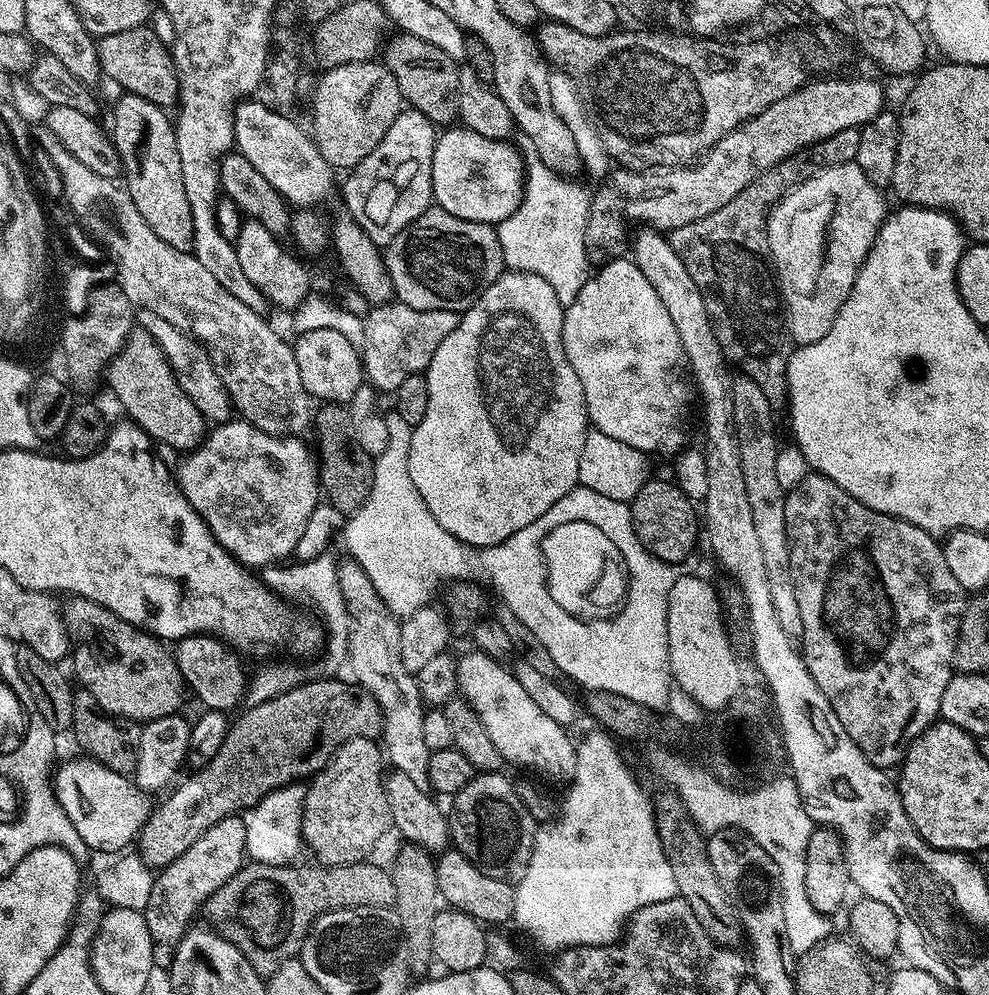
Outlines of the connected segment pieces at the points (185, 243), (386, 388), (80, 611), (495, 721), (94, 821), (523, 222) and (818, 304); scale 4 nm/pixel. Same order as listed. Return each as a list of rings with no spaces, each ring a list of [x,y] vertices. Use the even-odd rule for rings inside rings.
[[[124,94],[121,97],[112,112],[110,135],[120,156],[123,183],[128,189],[134,206],[138,206],[138,214],[146,218],[150,230],[154,230],[154,234],[158,234],[162,242],[183,252],[189,251],[192,247],[194,222],[190,218],[190,202],[186,202],[186,190],[182,186],[182,162],[178,159],[178,142],[173,121],[169,113],[167,116],[164,113],[165,109],[159,104],[146,102],[146,98],[135,94]]]
[[[399,302],[377,304],[369,307],[368,315],[364,321],[364,343],[362,345],[362,359],[364,361],[364,374],[369,385],[373,384],[380,392],[394,394],[402,382],[410,375],[418,375],[427,369],[430,358],[434,358],[434,350],[454,330],[458,316],[450,310],[414,310],[410,306]]]
[[[72,598],[66,604],[66,619],[70,637],[70,661],[76,676],[81,680],[83,691],[94,694],[100,711],[117,718],[147,722],[163,716],[171,716],[180,704],[182,681],[180,671],[171,651],[150,632],[136,628],[130,622],[118,618],[110,610],[89,600]]]
[[[471,650],[458,660],[459,691],[463,699],[482,718],[482,726],[490,733],[494,746],[498,746],[501,756],[509,765],[521,764],[524,768],[537,768],[548,772],[552,780],[571,781],[576,769],[577,745],[572,744],[569,733],[554,718],[546,718],[538,705],[530,699],[530,694],[522,690],[515,671],[507,670],[501,661],[490,658],[485,652]]]
[[[91,758],[83,759],[68,760],[60,769],[55,769],[56,800],[66,812],[66,818],[70,818],[70,822],[74,824],[74,830],[78,830],[82,842],[86,842],[93,853],[123,853],[127,849],[124,847],[139,837],[140,829],[148,820],[149,797],[125,773],[110,770]]]
[[[543,174],[544,176],[527,177],[524,194],[520,199],[518,210],[510,214],[496,228],[498,242],[502,246],[502,258],[505,265],[513,272],[529,272],[538,274],[553,288],[558,302],[565,306],[572,304],[578,298],[578,290],[590,275],[590,261],[586,250],[586,226],[588,225],[589,193],[584,193],[576,182],[568,181],[558,174]]]
[[[855,166],[825,168],[824,171],[820,172],[817,176],[811,176],[809,180],[803,180],[802,183],[795,188],[794,194],[789,194],[781,198],[781,200],[777,200],[767,213],[766,235],[768,238],[768,246],[766,252],[770,257],[771,267],[774,269],[774,279],[778,285],[778,295],[782,301],[782,312],[786,317],[786,331],[797,345],[813,344],[814,342],[818,342],[818,338],[826,338],[830,326],[834,326],[834,318],[838,314],[842,302],[846,302],[846,298],[854,286],[854,278],[858,274],[858,270],[863,266],[869,250],[872,249],[872,241],[876,239],[880,225],[884,223],[884,217],[886,215],[884,195],[885,193],[881,191],[881,189],[872,185],[870,178],[866,178],[866,174],[862,174],[860,168]]]

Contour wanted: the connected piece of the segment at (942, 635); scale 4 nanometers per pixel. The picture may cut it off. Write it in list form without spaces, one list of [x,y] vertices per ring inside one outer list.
[[[812,472],[806,478],[802,478],[798,486],[787,489],[784,509],[786,510],[786,538],[790,546],[790,578],[794,582],[794,598],[798,601],[798,610],[802,614],[802,626],[804,627],[802,655],[806,666],[814,682],[818,682],[818,690],[826,694],[834,714],[838,714],[838,722],[842,722],[846,734],[854,738],[858,750],[862,750],[862,754],[866,754],[866,758],[874,766],[885,770],[892,770],[892,767],[895,769],[908,753],[909,746],[931,724],[935,724],[939,717],[946,682],[950,682],[950,678],[954,675],[954,661],[958,656],[960,622],[966,611],[966,590],[958,582],[958,578],[950,574],[950,566],[946,566],[943,547],[933,533],[922,530],[905,520],[894,518],[890,514],[870,510],[870,506],[846,494],[842,486],[830,482],[830,478],[826,478],[821,472]]]

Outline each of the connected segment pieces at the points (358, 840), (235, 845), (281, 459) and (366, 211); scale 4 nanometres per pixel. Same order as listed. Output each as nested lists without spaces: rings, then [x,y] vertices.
[[[354,738],[344,743],[321,772],[311,777],[304,799],[300,831],[303,843],[324,866],[358,864],[369,859],[376,843],[390,832],[392,815],[384,793],[386,760],[375,740]]]
[[[234,815],[210,826],[210,830],[206,830],[202,838],[190,846],[190,850],[186,850],[186,854],[174,858],[174,862],[159,869],[152,882],[150,902],[146,902],[143,911],[146,927],[154,943],[153,962],[157,969],[171,969],[173,951],[188,933],[196,912],[198,916],[198,909],[212,897],[218,886],[234,878],[236,871],[243,868],[245,863],[246,826],[239,815]]]
[[[233,418],[227,422],[217,423],[213,428],[216,429],[213,432],[211,429],[195,448],[191,449],[187,454],[181,455],[184,457],[180,460],[180,469],[175,469],[174,479],[179,484],[186,502],[190,502],[190,506],[194,506],[194,510],[208,524],[208,528],[214,534],[217,542],[239,564],[245,565],[252,570],[260,570],[265,566],[272,566],[277,562],[287,561],[284,559],[287,556],[291,557],[295,553],[298,546],[298,538],[302,538],[302,530],[306,530],[306,522],[310,522],[310,514],[314,514],[317,504],[321,503],[322,500],[322,489],[318,483],[318,468],[314,463],[313,453],[310,451],[310,448],[310,453],[308,453],[307,446],[302,442],[303,439],[271,436],[262,430],[258,430],[253,424],[249,424],[247,420]]]
[[[405,107],[390,122],[390,130],[386,130],[382,142],[347,173],[348,181],[344,184],[347,215],[377,246],[387,246],[414,218],[433,207],[432,163],[437,135],[437,125],[426,114]]]

